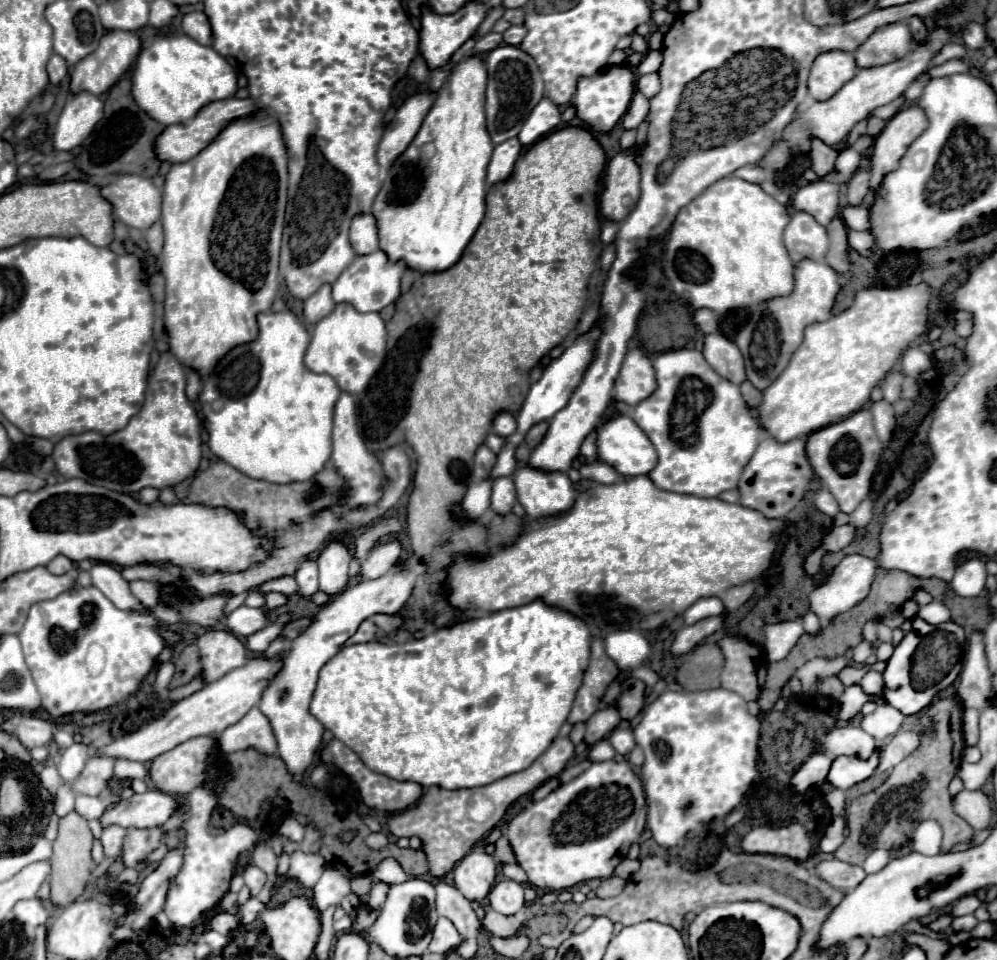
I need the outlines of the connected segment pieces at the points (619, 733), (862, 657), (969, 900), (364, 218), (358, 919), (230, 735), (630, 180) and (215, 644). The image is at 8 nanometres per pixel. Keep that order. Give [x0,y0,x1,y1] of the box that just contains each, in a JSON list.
[[607,724,635,756],[853,642,873,666],[951,894,981,918],[349,214,379,254],[353,906,379,930],[219,706,277,756],[599,148,639,220],[197,630,247,684]]

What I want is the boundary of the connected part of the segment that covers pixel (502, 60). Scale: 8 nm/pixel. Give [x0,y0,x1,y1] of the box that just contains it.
[485,44,543,144]

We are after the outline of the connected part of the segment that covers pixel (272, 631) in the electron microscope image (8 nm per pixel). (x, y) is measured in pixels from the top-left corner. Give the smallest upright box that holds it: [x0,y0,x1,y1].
[247,616,287,652]

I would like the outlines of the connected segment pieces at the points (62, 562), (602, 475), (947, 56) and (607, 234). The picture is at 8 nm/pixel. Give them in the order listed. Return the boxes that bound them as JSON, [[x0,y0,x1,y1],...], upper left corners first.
[[47,556,73,574],[579,462,625,484],[931,42,965,66],[601,220,621,244]]

